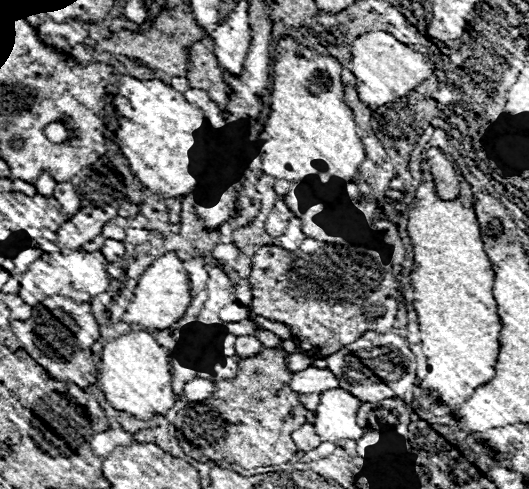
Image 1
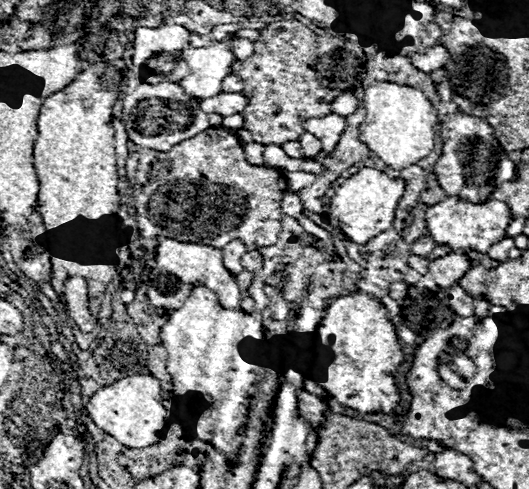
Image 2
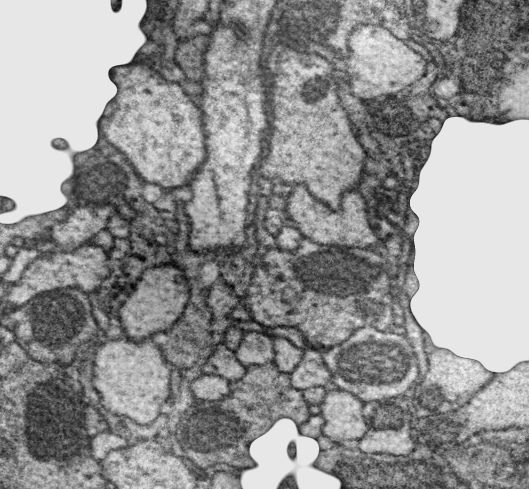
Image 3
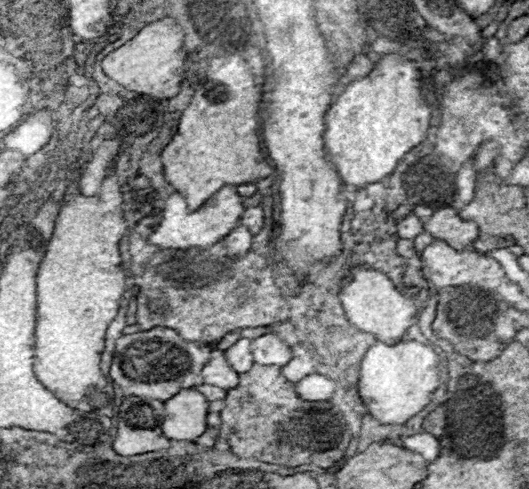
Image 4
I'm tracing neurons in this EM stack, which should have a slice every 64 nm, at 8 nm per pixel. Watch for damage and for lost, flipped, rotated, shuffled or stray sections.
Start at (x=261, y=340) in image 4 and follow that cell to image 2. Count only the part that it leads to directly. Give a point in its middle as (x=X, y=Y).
(x=291, y=148)

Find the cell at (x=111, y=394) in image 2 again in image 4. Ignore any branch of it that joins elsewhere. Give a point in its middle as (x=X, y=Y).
(x=153, y=63)

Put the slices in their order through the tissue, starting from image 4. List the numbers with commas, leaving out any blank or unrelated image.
4, 3, 1, 2

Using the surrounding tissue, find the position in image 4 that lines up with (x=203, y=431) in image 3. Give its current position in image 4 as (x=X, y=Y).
(x=325, y=431)

